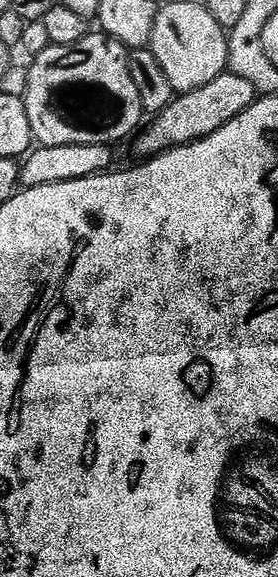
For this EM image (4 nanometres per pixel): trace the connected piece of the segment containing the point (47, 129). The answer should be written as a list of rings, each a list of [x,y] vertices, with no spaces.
[[[91,32],[77,44],[45,48],[45,52],[34,55],[32,62],[35,63],[30,63],[29,66],[28,90],[22,100],[29,112],[31,137],[39,146],[61,144],[111,146],[122,138],[130,139],[140,129],[145,118],[141,92],[137,92],[137,84],[133,84],[129,51],[117,40],[108,38],[102,32]]]

